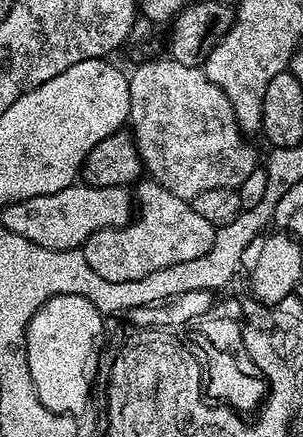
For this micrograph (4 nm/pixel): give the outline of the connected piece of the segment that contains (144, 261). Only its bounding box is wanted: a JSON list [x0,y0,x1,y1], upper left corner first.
[82,180,217,285]

